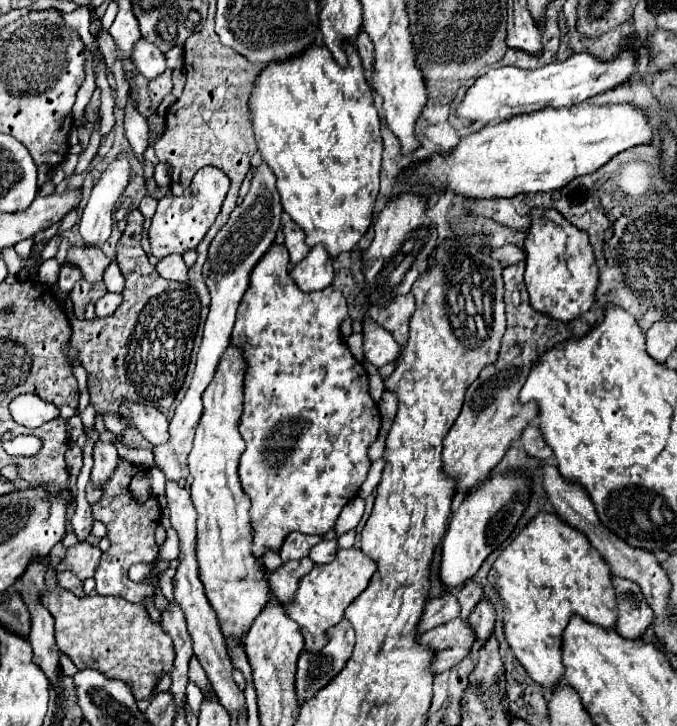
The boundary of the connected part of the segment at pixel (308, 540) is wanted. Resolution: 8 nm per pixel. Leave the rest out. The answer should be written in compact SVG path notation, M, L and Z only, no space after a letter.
M291 532L291 536L287 536L287 540L281 544L279 556L281 560L299 560L303 556L309 556L309 550L321 540L323 540L321 536L307 536L301 532Z

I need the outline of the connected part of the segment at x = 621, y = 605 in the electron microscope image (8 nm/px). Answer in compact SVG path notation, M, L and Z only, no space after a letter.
M613 576L613 588L617 598L617 630L625 638L641 636L645 628L653 622L651 606L639 592L633 580Z

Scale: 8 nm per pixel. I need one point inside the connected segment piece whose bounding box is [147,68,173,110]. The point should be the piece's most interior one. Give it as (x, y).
(158, 87)

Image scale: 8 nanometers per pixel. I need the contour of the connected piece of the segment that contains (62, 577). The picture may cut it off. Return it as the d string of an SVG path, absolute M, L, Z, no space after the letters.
M59 572L57 580L59 580L59 586L61 586L61 588L71 590L75 596L85 596L85 592L83 592L83 582L81 582L73 572Z

